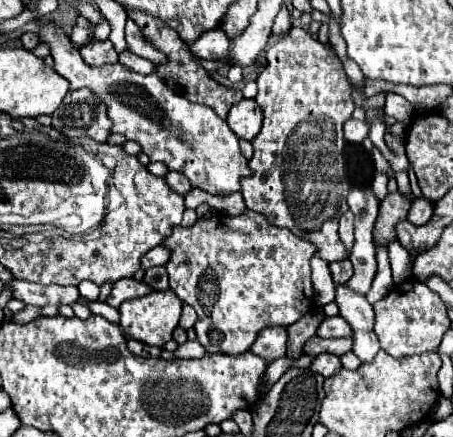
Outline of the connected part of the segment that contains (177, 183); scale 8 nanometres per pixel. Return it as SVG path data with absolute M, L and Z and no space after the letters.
M169 171L169 173L167 173L167 183L169 183L175 191L179 191L181 195L185 195L185 193L189 193L189 191L193 189L191 181L189 181L183 173L177 173L177 171Z

